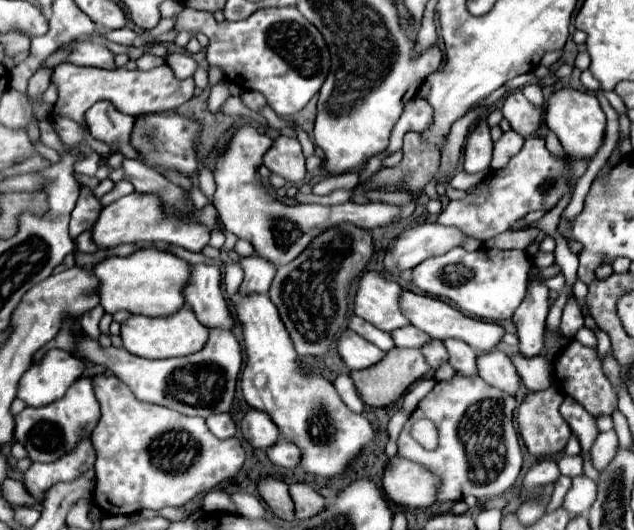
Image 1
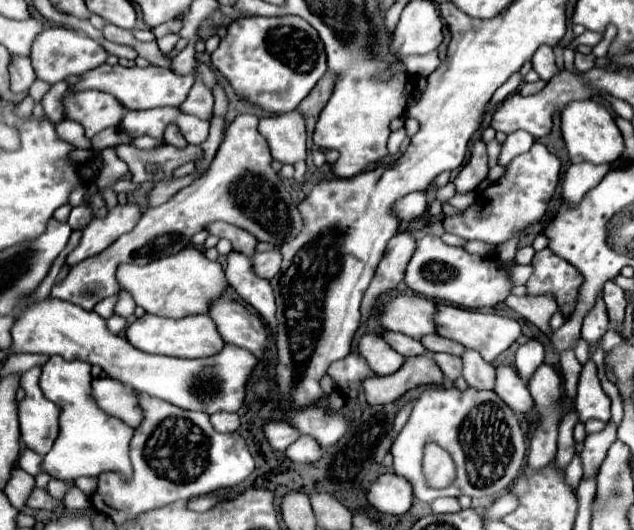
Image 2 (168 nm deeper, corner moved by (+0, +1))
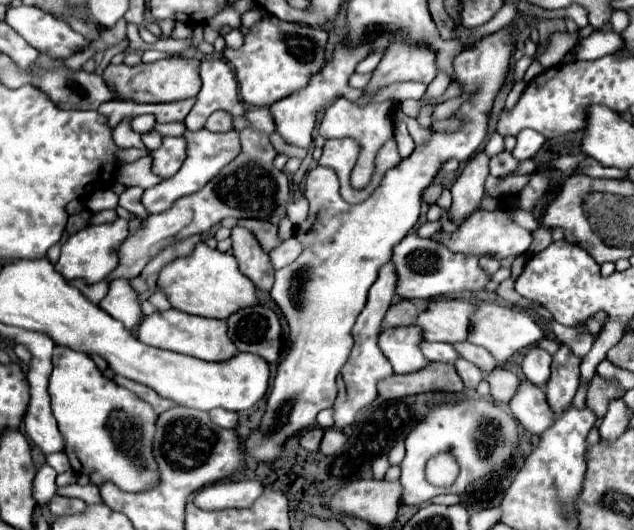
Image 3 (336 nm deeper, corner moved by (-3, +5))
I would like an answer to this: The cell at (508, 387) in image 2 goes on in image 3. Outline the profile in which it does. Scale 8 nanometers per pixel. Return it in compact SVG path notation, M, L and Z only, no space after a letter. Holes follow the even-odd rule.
M522 382L520 390L516 396L510 400L510 412L514 418L530 432L536 436L542 436L552 424L554 424L554 414L552 408L546 400L546 392L534 386L532 382Z

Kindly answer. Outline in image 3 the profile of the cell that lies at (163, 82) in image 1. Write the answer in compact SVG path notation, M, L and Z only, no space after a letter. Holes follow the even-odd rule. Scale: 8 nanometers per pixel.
M170 56L152 64L136 64L136 66L126 66L126 64L110 64L102 72L104 82L108 88L112 88L120 100L134 100L134 102L176 102L176 100L186 100L194 98L200 92L202 80L200 80L200 60L188 58L188 56Z

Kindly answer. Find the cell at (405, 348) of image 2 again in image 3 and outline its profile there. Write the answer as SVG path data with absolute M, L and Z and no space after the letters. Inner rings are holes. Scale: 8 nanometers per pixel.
M424 342L422 346L424 356L430 362L456 362L460 358L460 354L452 348L452 344L432 344L432 342Z

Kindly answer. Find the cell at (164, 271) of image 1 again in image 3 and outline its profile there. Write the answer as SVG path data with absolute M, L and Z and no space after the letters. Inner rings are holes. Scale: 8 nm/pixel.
M200 242L194 248L192 256L176 258L168 266L164 266L158 276L158 284L162 292L166 292L174 308L196 316L226 320L234 312L258 304L256 286L252 284L250 278L246 278L238 270L236 258L232 254L222 254L218 250L212 250L204 242Z

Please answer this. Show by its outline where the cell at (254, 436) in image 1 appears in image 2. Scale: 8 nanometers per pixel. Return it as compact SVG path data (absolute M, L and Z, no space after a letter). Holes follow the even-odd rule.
M269 420L263 426L263 436L271 444L273 450L285 452L285 448L299 438L297 430L293 430L285 420Z

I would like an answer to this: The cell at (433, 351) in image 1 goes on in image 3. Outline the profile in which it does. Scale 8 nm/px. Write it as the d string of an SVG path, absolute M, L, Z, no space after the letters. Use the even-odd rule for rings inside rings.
M464 358L456 360L456 364L454 364L454 366L456 366L456 370L458 370L460 378L464 380L464 386L466 386L466 388L470 388L470 390L474 390L474 388L484 380L482 370L480 370L478 366L474 366L472 362L464 360Z

